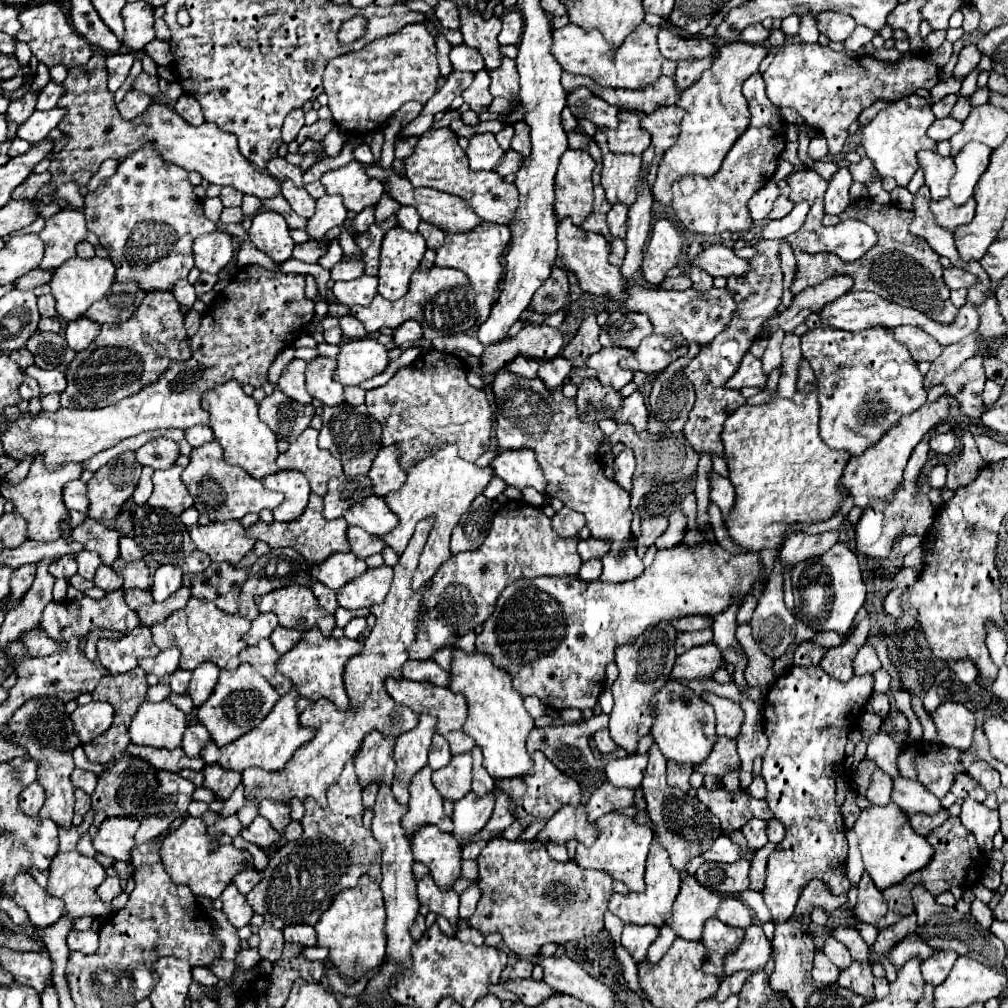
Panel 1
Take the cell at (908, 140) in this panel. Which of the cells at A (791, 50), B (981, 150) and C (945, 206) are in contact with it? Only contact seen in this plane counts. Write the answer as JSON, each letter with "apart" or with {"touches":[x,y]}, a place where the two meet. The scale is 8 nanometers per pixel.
{"A":{"touches":[903,97]},"B":"apart","C":"apart"}

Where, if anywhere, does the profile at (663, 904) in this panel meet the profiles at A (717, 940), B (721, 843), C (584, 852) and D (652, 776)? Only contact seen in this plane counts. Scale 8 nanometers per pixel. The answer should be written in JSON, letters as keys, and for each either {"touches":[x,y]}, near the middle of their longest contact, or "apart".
{"A":"apart","B":"apart","C":{"touches":[645,870]},"D":{"touches":[667,854]}}

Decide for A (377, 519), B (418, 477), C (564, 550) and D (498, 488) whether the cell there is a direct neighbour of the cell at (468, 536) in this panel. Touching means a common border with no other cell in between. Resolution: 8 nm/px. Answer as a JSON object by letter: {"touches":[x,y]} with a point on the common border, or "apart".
{"A":"apart","B":{"touches":[458,522]},"C":{"touches":[482,542]},"D":{"touches":[487,497]}}

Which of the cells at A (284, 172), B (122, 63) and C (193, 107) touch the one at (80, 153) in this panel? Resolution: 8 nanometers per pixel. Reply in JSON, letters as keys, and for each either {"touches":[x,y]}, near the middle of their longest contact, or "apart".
{"A":{"touches":[273,177]},"B":{"touches":[107,75]},"C":{"touches":[185,119]}}

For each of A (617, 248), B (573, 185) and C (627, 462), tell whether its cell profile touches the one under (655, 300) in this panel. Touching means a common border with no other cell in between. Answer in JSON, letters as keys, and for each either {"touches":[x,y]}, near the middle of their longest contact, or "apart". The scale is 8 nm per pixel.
{"A":{"touches":[612,263]},"B":{"touches":[571,222]},"C":"apart"}

